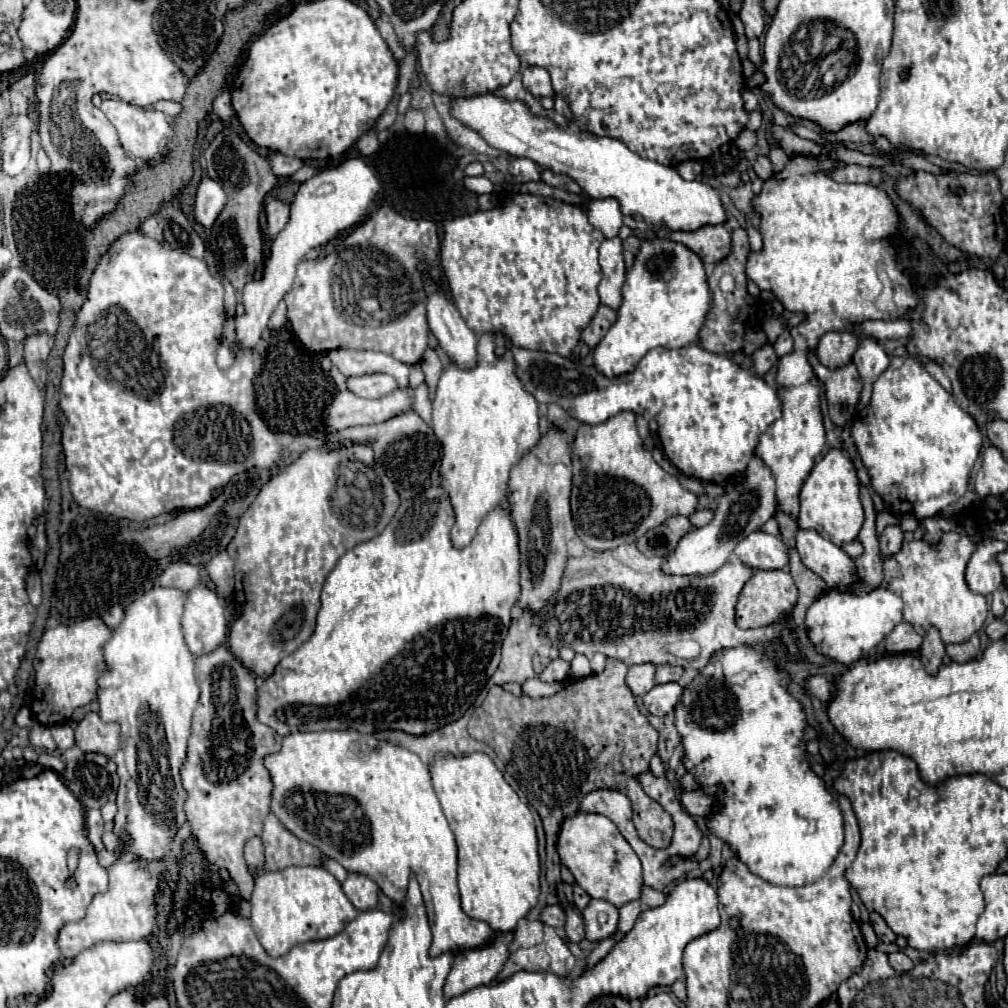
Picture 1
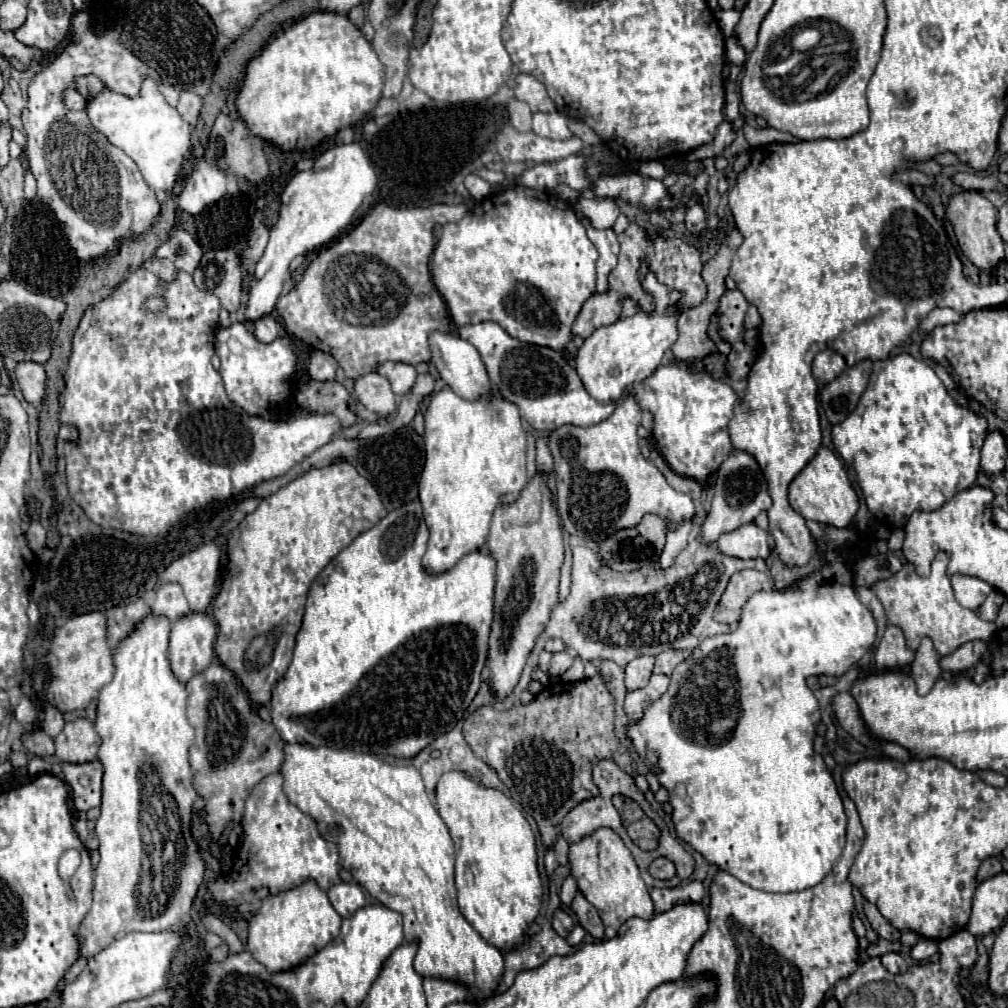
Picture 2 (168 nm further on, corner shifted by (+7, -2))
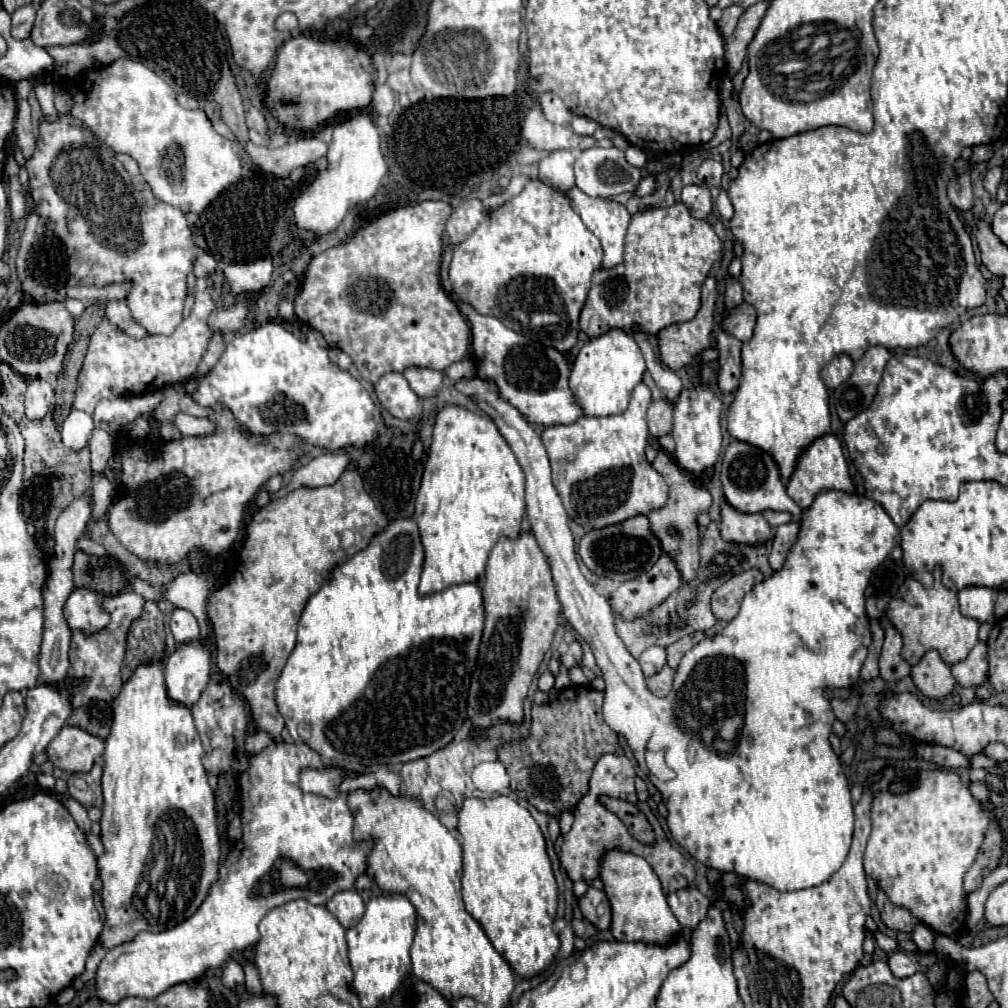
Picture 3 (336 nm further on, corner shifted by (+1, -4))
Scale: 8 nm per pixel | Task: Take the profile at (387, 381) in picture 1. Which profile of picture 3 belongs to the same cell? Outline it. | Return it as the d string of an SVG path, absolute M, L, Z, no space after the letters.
M400 372L384 374L376 384L374 392L386 412L402 420L418 420L422 414L420 398L410 390L408 382Z

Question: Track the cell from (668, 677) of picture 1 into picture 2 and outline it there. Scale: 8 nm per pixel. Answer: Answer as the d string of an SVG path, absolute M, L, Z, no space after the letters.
M670 650L670 652L660 652L656 656L656 664L654 664L654 674L666 674L670 676L672 670L684 660L684 654L678 650Z

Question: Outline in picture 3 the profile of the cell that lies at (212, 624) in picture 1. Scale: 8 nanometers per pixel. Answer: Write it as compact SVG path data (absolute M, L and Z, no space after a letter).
M204 640L178 644L164 664L168 696L192 706L210 680L210 660L212 654Z

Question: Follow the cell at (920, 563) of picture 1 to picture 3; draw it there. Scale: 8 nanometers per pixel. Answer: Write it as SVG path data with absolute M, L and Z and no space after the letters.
M934 568L934 586L928 590L920 582L916 582L913 577L908 577L902 590L892 598L886 606L884 616L900 630L904 638L904 650L902 656L910 662L916 664L922 654L930 648L936 648L946 664L956 664L968 656L968 652L976 646L978 642L978 622L974 618L966 618L960 612L958 606L958 596L954 590L946 588L942 584L942 568Z

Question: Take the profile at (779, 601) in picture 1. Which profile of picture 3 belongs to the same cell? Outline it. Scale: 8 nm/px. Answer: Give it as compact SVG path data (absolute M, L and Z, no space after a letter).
M750 568L748 572L732 576L724 586L720 586L720 590L716 590L716 594L712 596L714 616L722 622L730 622L738 614L744 594L760 582L758 576L762 576L762 572L756 568Z

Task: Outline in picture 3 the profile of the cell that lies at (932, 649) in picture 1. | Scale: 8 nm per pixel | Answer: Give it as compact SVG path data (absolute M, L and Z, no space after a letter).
M928 650L912 668L912 680L916 688L928 698L946 698L956 684L950 674L950 666L936 650Z

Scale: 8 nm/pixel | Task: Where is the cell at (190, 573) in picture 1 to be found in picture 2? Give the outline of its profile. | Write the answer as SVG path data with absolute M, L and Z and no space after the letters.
M162 584L156 588L156 602L152 606L154 616L162 616L174 622L178 616L186 616L186 612L190 612L190 608L178 584Z

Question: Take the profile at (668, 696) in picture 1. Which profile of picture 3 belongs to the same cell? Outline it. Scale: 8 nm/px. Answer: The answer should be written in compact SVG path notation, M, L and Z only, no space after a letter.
M664 666L658 674L648 678L646 684L654 696L666 696L672 690L672 680L674 680L674 670L670 666Z

